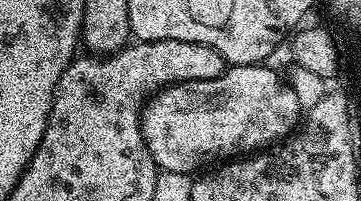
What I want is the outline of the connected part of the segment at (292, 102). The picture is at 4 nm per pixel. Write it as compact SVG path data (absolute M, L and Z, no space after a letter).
M266 64L230 66L212 80L178 82L175 86L159 90L142 111L142 135L159 171L193 175L194 170L201 171L239 156L265 151L293 135L304 111L296 100L296 92L292 92L289 81L268 67Z

